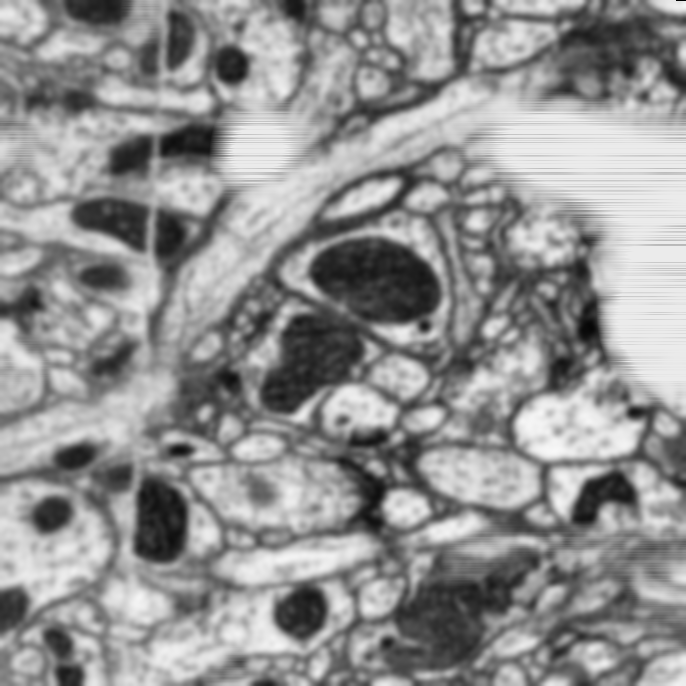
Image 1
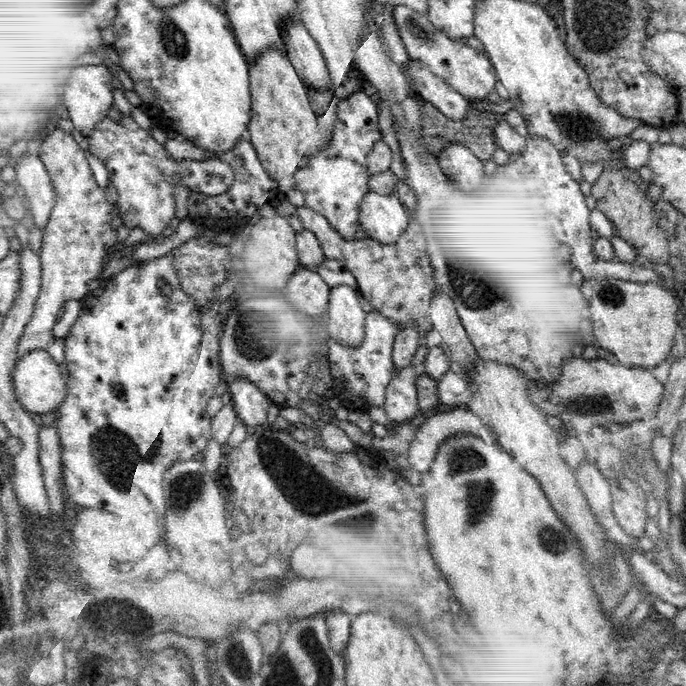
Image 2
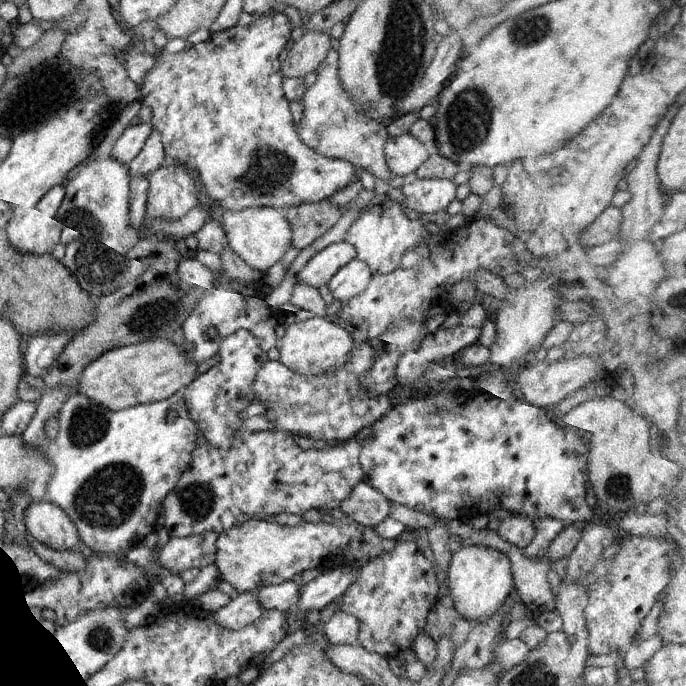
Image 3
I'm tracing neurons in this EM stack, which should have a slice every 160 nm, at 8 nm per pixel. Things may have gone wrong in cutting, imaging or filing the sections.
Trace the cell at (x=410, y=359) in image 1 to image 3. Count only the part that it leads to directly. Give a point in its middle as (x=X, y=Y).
(x=317, y=346)

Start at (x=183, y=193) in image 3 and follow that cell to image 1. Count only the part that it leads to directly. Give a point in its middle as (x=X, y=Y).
(x=378, y=601)

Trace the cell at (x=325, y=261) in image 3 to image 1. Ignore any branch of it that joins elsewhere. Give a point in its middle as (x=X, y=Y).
(x=255, y=448)

